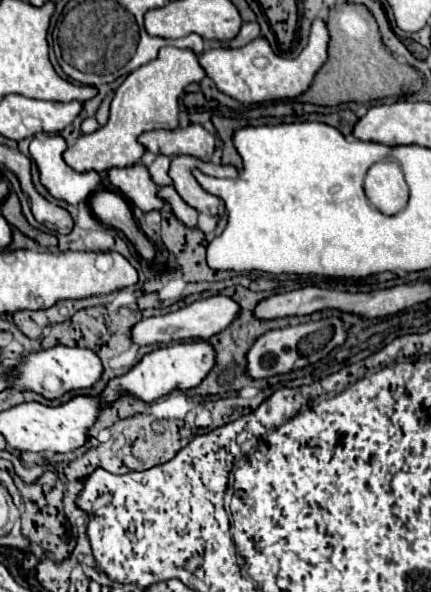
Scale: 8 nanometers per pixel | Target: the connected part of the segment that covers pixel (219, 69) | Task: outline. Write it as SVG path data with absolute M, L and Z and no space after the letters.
M317 17L311 27L309 45L301 51L297 63L279 63L279 57L271 51L269 41L265 37L257 37L245 47L237 47L237 49L229 49L229 47L209 49L199 55L199 63L221 93L241 103L271 103L281 99L295 99L309 89L315 73L327 61L327 43L329 43L327 25L323 19Z

